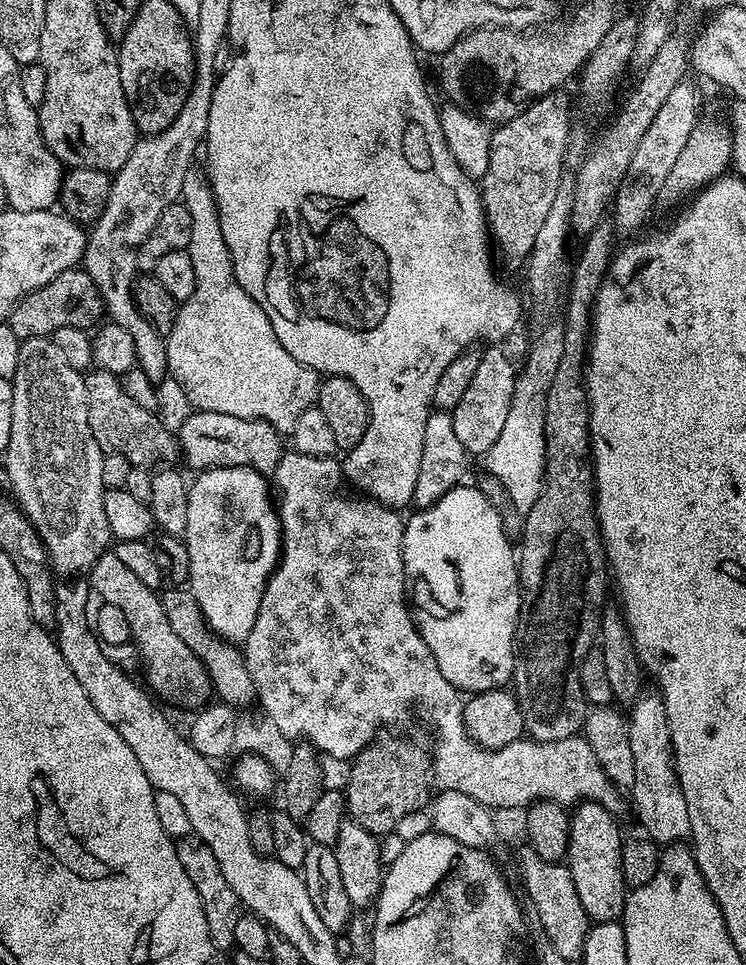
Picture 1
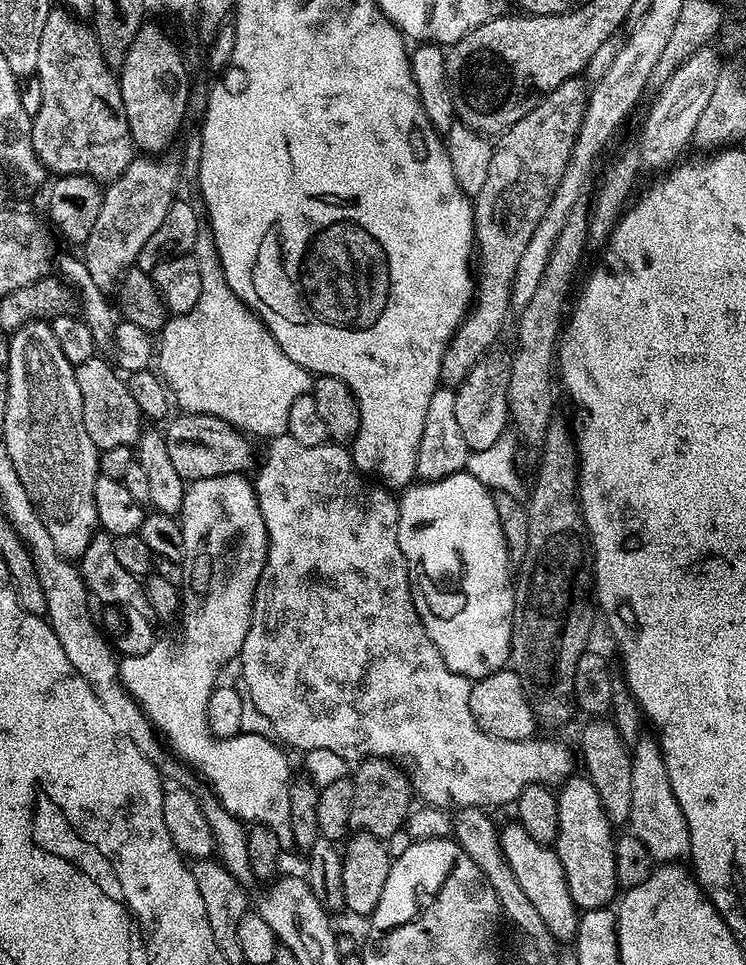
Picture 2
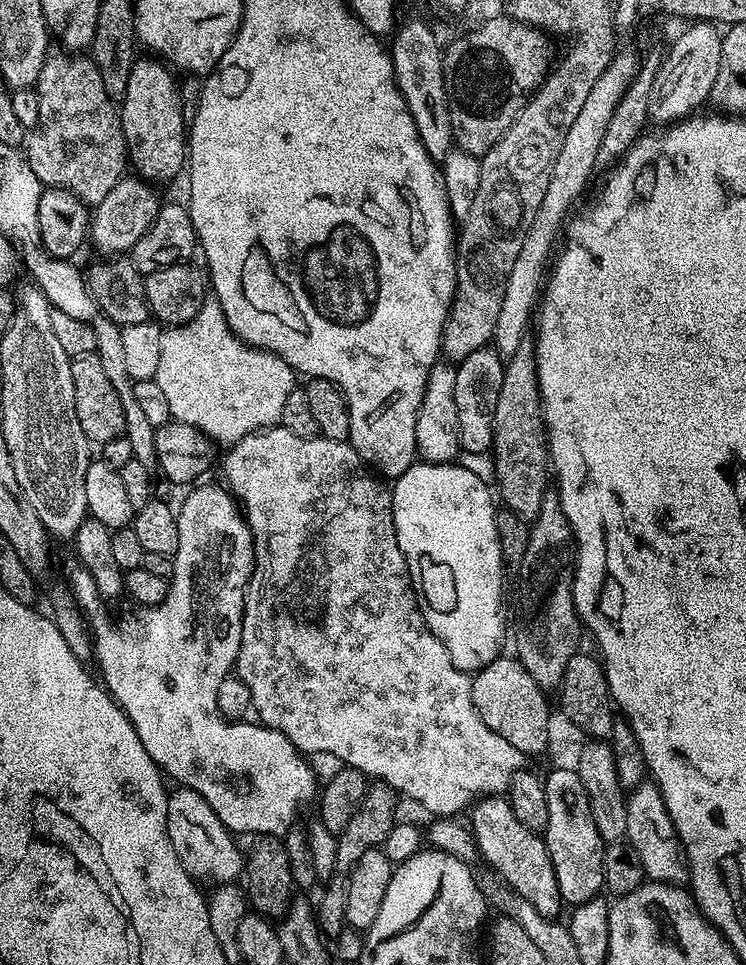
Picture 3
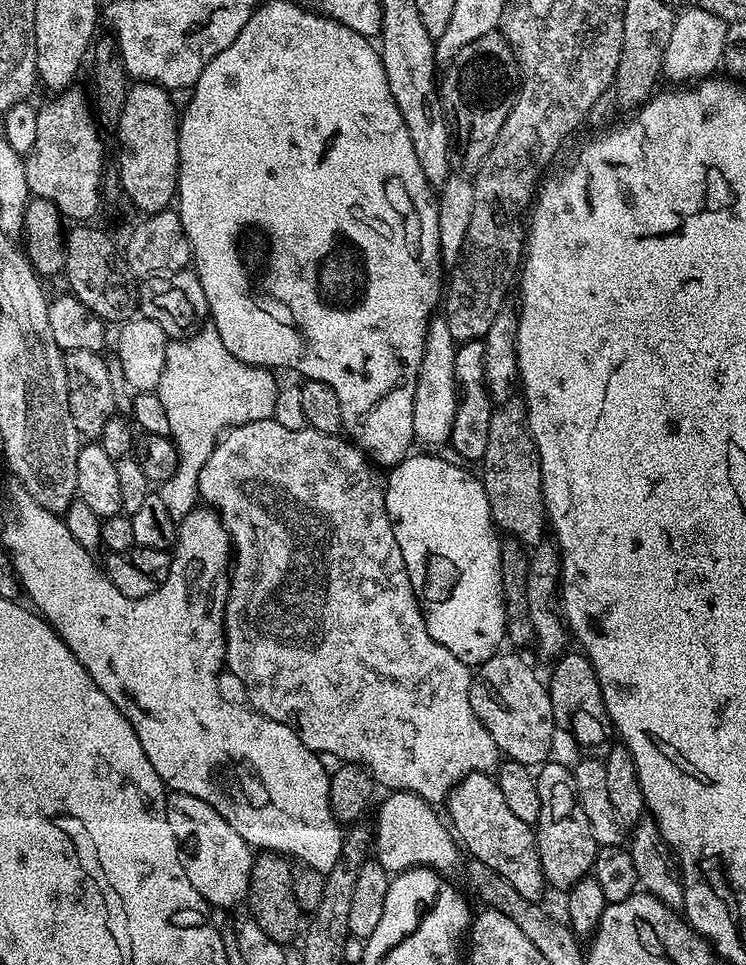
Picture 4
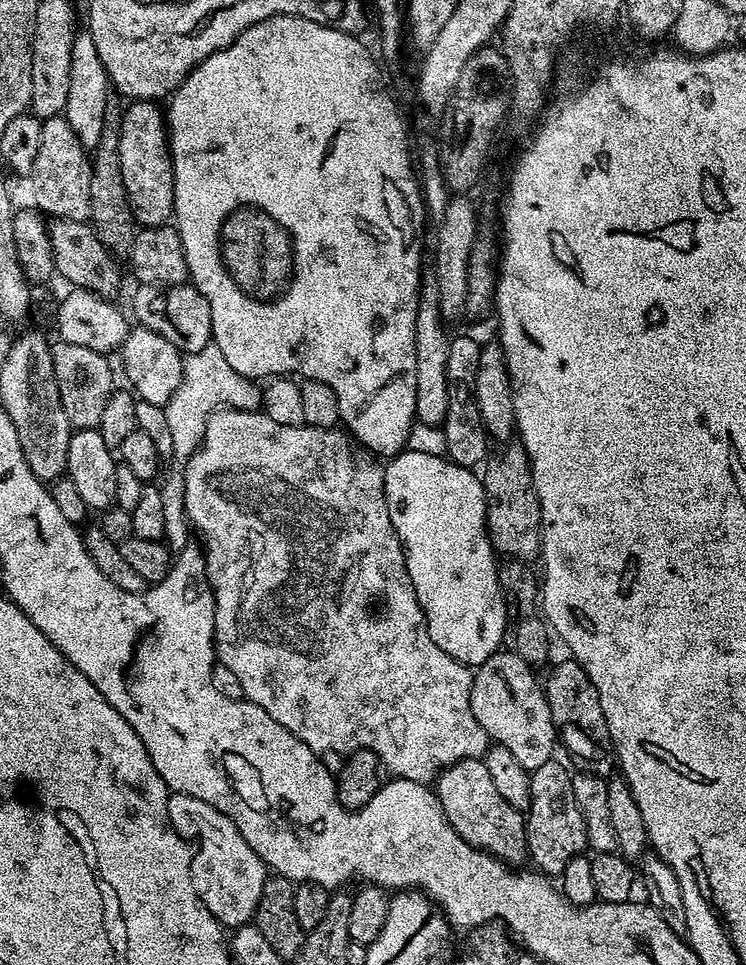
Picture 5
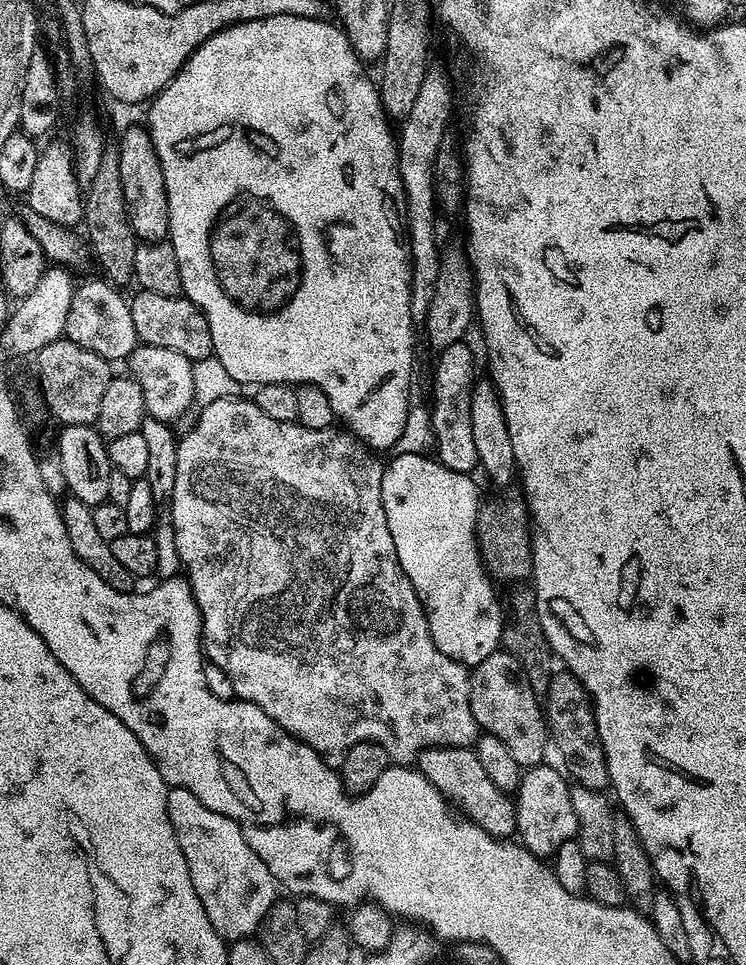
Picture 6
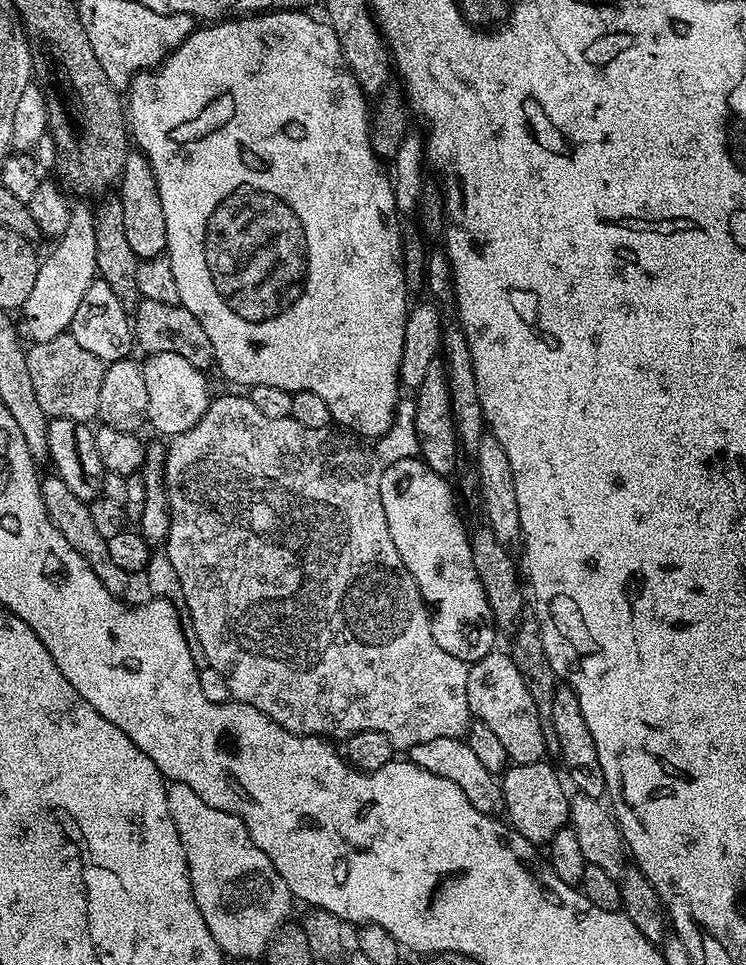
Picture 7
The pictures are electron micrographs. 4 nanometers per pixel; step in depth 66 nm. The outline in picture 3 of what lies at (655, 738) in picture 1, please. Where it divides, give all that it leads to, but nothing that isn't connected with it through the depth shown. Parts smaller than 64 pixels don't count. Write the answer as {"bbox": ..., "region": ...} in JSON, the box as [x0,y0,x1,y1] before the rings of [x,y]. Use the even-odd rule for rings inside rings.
{"bbox":[626,782,689,885],"region":[[[641,782],[626,799],[626,843],[638,850],[645,877],[658,884],[683,885],[689,879],[688,855],[684,853],[684,844],[676,833],[658,786],[654,782]]]}

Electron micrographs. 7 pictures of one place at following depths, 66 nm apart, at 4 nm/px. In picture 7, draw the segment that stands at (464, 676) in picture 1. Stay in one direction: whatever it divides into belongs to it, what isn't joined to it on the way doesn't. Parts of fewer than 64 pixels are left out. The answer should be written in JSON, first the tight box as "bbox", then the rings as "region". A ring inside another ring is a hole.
{"bbox":[380,460,498,666],"region":[[[402,460],[385,467],[380,483],[380,497],[382,510],[386,510],[386,526],[390,526],[390,538],[394,546],[398,546],[398,554],[406,570],[410,570],[424,603],[428,606],[434,642],[438,642],[438,646],[442,646],[446,654],[454,654],[454,658],[471,666],[486,658],[486,654],[497,647],[498,629],[492,623],[492,611],[486,602],[482,582],[478,582],[478,570],[474,570],[470,532],[464,529],[464,524],[456,513],[456,500],[452,497],[452,488],[448,483],[445,477],[430,470],[430,466],[423,460]]]}

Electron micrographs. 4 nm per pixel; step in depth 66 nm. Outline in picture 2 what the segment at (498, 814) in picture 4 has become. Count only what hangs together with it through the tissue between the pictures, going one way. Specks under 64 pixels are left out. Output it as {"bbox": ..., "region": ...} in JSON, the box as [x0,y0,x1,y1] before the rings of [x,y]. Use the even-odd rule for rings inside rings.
{"bbox":[498,822,580,941],"region":[[[512,822],[509,828],[501,827],[498,833],[500,849],[508,859],[510,870],[514,870],[514,878],[518,878],[518,886],[522,886],[534,910],[538,910],[542,922],[546,922],[553,941],[575,941],[580,912],[574,898],[570,898],[570,886],[566,886],[562,862],[558,858],[555,847],[534,842],[534,838],[530,838],[530,834],[526,834],[526,830],[516,822]]]}

